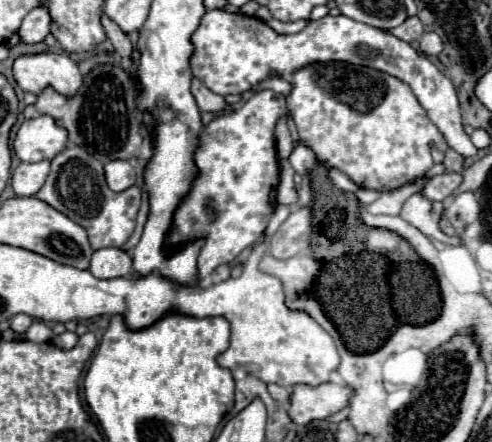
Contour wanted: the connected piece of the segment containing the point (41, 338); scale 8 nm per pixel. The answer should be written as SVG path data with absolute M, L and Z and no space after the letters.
M35 320L29 330L25 332L25 338L31 340L31 342L49 342L53 338L53 330L45 324L45 322L39 322Z

